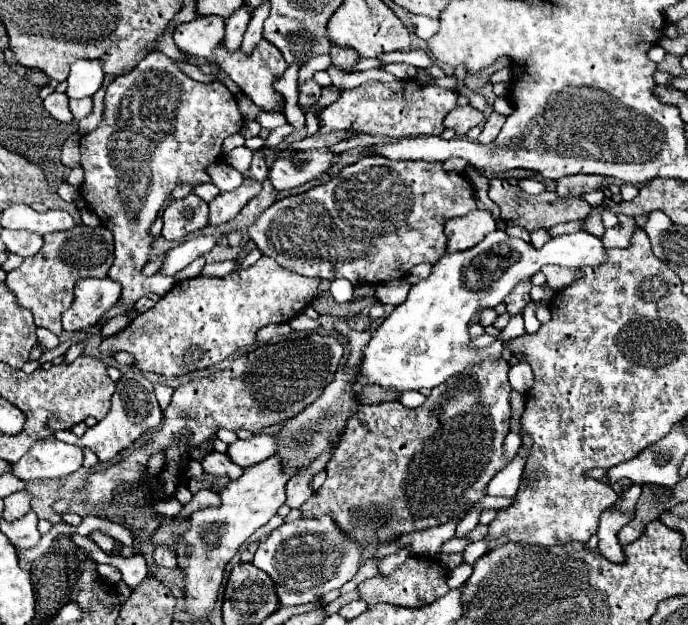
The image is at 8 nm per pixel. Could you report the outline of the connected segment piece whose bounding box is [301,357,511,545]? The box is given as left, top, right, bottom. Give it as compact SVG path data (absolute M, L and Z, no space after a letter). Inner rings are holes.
M501 357L467 367L463 373L431 389L427 401L417 409L409 409L399 401L363 405L351 421L347 421L347 431L327 463L327 479L321 489L303 503L303 515L333 515L339 527L351 533L351 537L359 537L363 545L385 543L393 533L423 531L463 515L471 503L485 495L485 487L493 475L507 465L503 457L503 441L509 433L511 419L511 385L507 371L509 363Z

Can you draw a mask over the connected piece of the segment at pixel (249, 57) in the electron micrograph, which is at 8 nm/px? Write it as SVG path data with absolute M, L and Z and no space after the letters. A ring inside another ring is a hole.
M261 39L257 49L253 49L253 53L245 53L243 49L237 51L229 51L225 47L225 43L219 43L217 49L213 51L213 61L241 87L241 91L261 109L265 111L283 111L283 97L279 93L273 91L273 81L277 81L285 69L287 69L287 61L283 59L281 51L267 39Z

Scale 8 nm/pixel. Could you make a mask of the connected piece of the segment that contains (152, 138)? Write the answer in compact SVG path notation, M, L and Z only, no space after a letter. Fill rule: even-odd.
M159 51L149 53L137 69L115 77L107 87L103 121L81 139L85 171L81 197L115 235L115 263L109 277L123 287L121 301L131 319L139 315L135 303L143 295L165 295L176 283L173 277L141 275L153 243L149 225L169 205L177 185L211 183L207 167L221 159L223 139L241 127L243 117L235 97L223 83L195 81Z

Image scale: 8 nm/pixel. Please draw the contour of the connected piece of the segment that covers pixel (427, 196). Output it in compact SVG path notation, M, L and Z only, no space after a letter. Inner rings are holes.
M381 155L365 157L347 165L329 183L295 197L283 197L269 205L247 229L263 255L279 261L285 269L327 281L345 277L357 283L385 283L403 279L417 263L435 263L447 253L443 223L475 209L471 183L459 173L447 173L435 161L395 161Z

